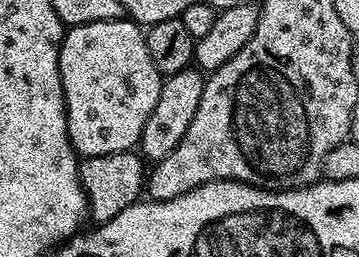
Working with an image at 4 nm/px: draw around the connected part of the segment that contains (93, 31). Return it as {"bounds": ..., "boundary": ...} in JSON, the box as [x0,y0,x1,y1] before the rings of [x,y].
{"bounds":[59,18,163,158],"boundary":[[[125,18],[66,29],[59,52],[59,76],[65,97],[67,132],[81,158],[133,150],[140,143],[143,124],[147,124],[147,116],[151,116],[155,104],[159,104],[163,81],[162,74],[151,60],[151,52],[147,52],[145,35],[146,31],[138,23]]]}

